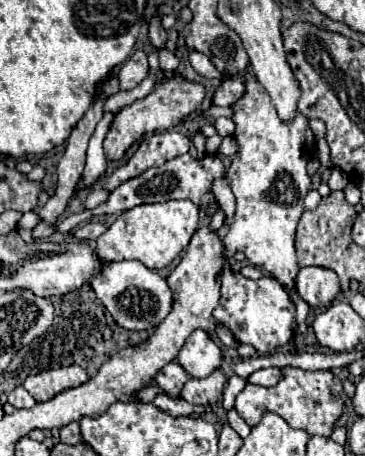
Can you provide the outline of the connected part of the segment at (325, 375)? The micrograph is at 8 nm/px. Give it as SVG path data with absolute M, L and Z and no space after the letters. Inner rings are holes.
M286 366L282 368L282 380L272 388L246 384L246 388L236 396L234 408L250 428L254 428L266 412L274 412L282 416L292 428L306 430L310 436L316 436L316 434L330 436L336 420L344 412L344 402L346 402L346 392L342 388L342 382L330 370L310 372L310 370Z

